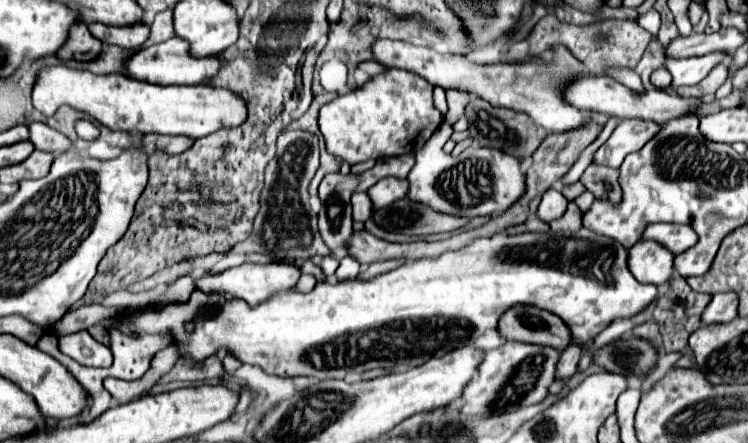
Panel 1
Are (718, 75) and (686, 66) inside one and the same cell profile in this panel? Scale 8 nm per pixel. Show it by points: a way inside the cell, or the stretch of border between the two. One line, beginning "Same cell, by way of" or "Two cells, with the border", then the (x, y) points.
Two cells, with the border (675, 89), (682, 86), (693, 86), (697, 83), (700, 83), (719, 63), (727, 62)

